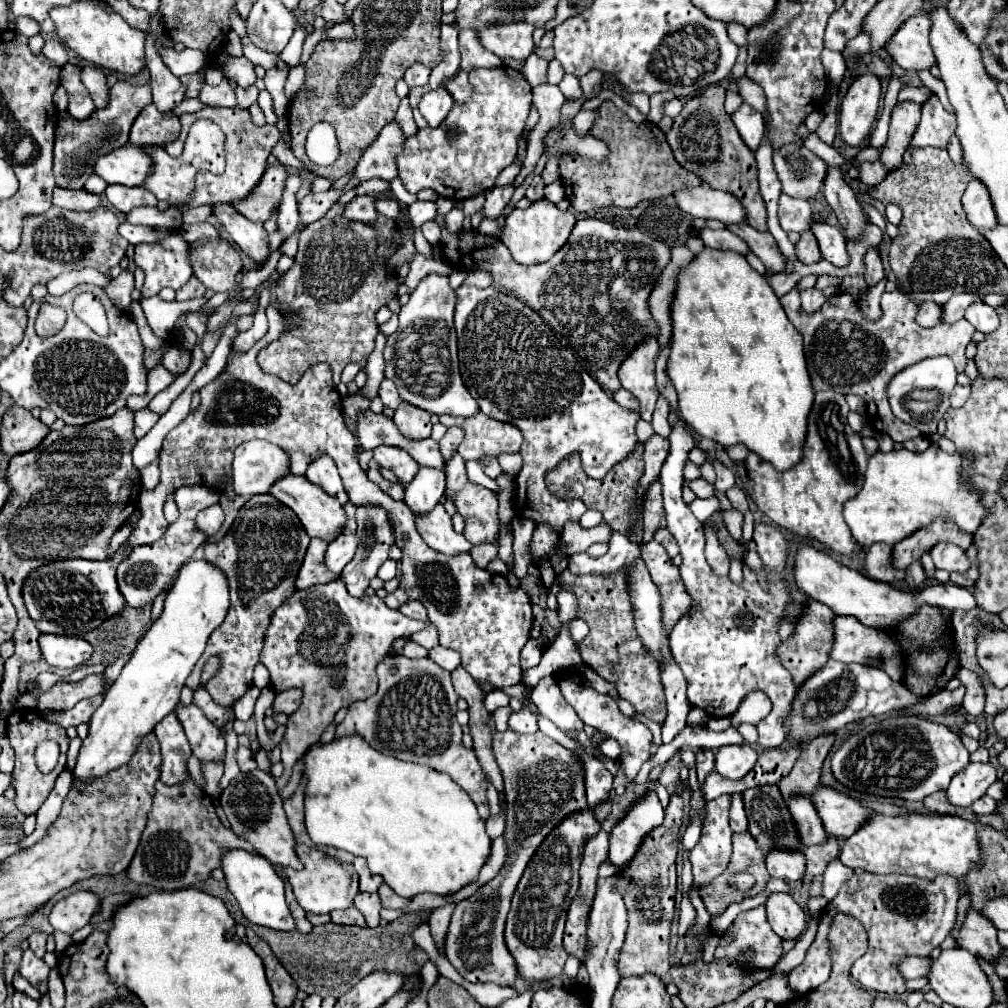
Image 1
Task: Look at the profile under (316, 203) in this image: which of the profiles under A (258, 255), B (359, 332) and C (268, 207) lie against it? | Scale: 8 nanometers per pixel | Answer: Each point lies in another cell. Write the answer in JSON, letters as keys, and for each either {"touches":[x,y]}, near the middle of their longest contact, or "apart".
{"A":"apart","B":{"touches":[315,221]},"C":"apart"}

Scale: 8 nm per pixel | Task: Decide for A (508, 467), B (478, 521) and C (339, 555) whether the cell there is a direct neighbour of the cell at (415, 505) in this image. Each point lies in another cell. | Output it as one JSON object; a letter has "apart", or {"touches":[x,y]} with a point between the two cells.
{"A":"apart","B":{"touches":[445,482]},"C":"apart"}

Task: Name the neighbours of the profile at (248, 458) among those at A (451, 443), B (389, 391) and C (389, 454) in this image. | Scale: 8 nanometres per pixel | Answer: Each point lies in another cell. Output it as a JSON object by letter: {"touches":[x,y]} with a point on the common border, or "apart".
{"A":"apart","B":"apart","C":"apart"}

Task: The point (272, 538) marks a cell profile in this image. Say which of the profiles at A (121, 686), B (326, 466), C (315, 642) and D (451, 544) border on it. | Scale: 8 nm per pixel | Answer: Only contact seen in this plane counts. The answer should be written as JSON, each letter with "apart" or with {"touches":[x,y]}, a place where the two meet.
{"A":{"touches":[228,593]},"B":"apart","C":{"touches":[271,621]},"D":"apart"}

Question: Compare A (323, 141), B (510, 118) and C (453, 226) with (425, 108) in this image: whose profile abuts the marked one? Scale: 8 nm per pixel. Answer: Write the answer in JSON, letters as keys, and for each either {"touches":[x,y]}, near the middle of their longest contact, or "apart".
{"A":"apart","B":{"touches":[443,119]},"C":"apart"}

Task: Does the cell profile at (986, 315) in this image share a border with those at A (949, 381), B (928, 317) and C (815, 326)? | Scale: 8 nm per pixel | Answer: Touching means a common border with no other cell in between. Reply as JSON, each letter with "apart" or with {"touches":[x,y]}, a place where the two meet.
{"A":"apart","B":"apart","C":{"touches":[970,324]}}

